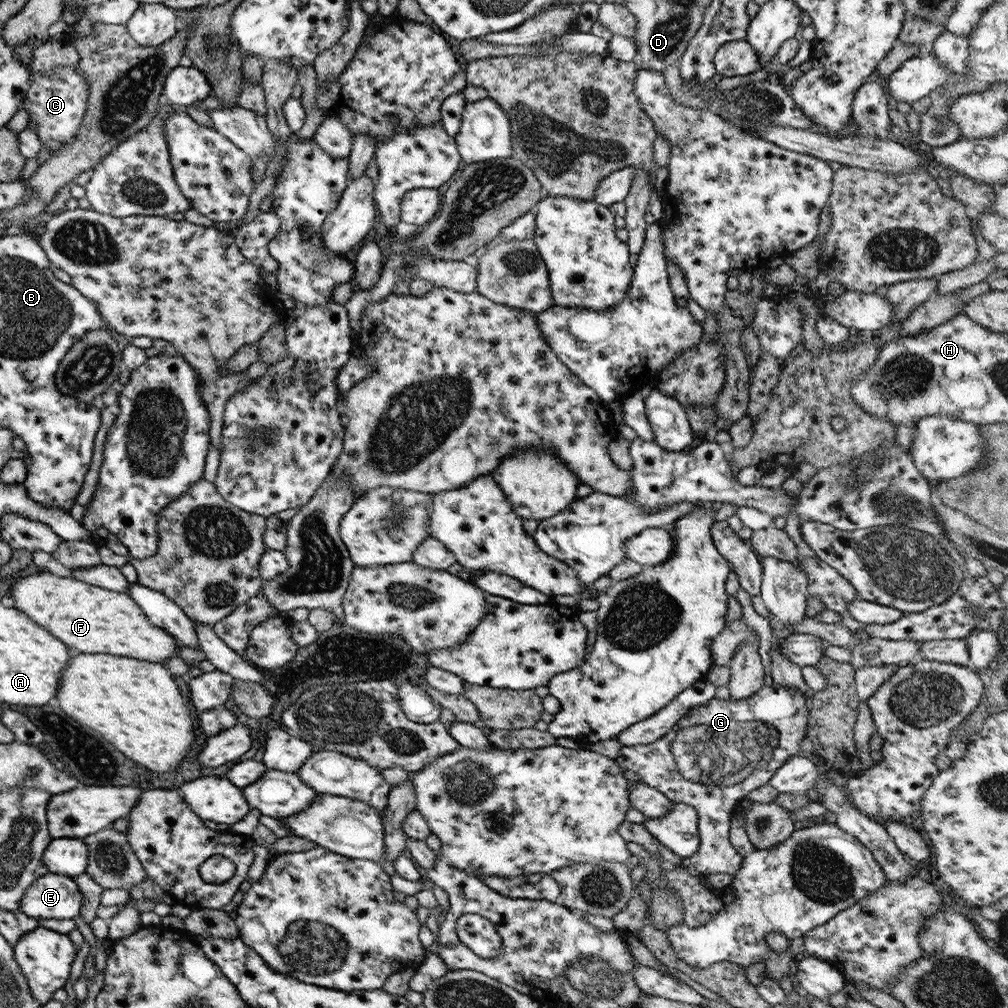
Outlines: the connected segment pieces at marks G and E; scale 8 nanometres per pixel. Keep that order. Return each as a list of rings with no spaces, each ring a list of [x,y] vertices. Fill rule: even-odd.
[[[782,684],[763,685],[757,692],[741,700],[711,697],[704,705],[690,708],[667,734],[649,744],[623,746],[614,761],[621,769],[634,772],[638,780],[666,796],[673,803],[693,807],[697,815],[697,850],[681,860],[681,865],[692,876],[703,878],[711,874],[737,874],[742,855],[728,841],[729,821],[738,809],[738,801],[751,790],[768,784],[771,775],[788,756],[799,755],[803,738],[806,738],[809,695]]]
[[[47,873],[34,880],[23,892],[16,910],[38,922],[76,917],[82,908],[82,895],[74,878]]]

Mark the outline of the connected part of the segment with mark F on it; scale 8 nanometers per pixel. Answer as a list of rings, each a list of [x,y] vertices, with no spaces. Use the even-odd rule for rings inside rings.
[[[44,570],[41,573],[16,579],[11,584],[10,598],[13,601],[12,608],[23,613],[27,616],[27,619],[35,622],[35,625],[45,628],[49,634],[55,636],[57,640],[61,640],[67,648],[75,648],[77,652],[83,652],[83,654],[109,654],[163,664],[167,659],[177,656],[175,650],[181,648],[181,645],[173,639],[173,636],[159,629],[159,627],[149,624],[147,617],[143,615],[143,612],[129,598],[127,593],[105,590],[73,578],[59,578],[59,576],[53,576],[53,574]]]

